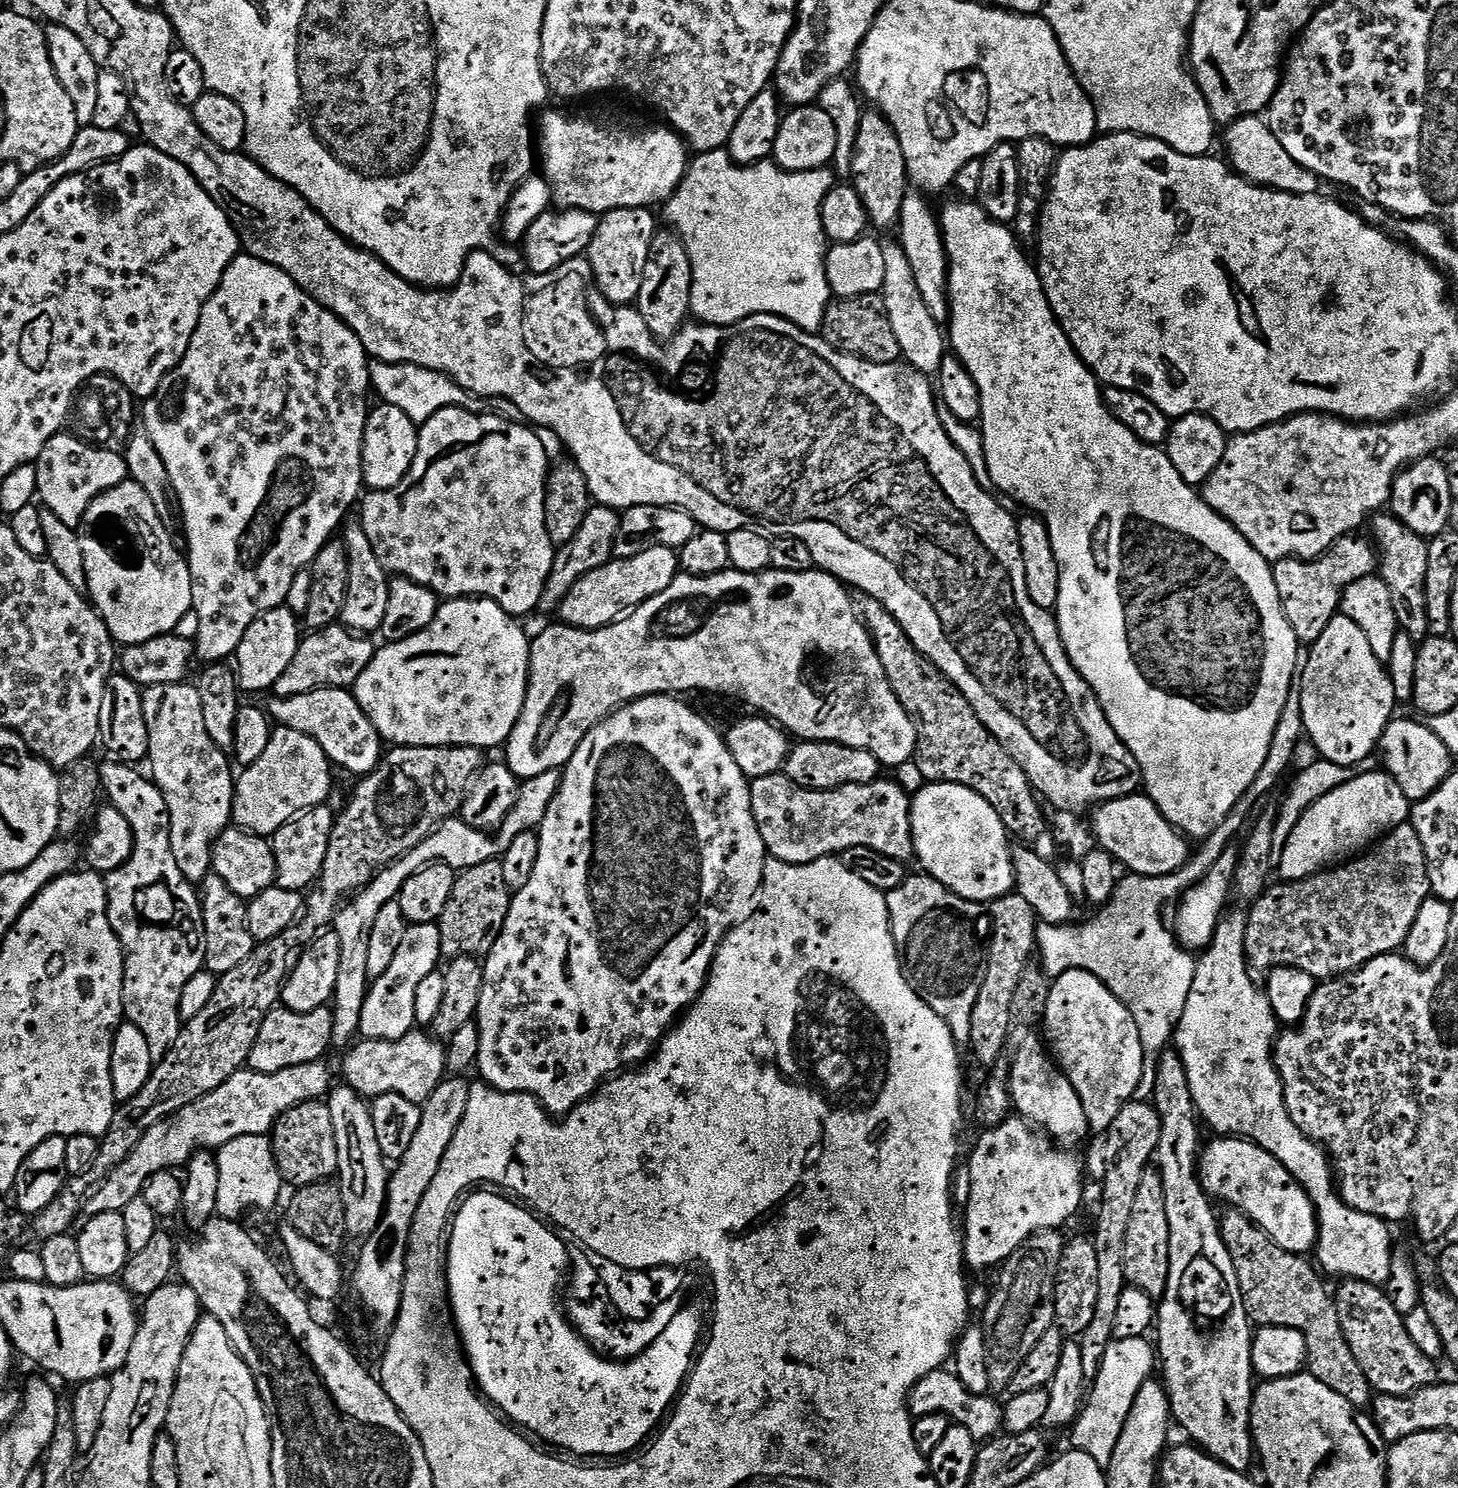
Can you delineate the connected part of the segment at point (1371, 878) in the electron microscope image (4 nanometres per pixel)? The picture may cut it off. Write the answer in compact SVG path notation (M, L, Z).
M1411 823L1398 825L1380 842L1369 856L1361 860L1349 859L1331 870L1317 872L1294 883L1273 883L1251 905L1246 916L1248 929L1244 953L1248 956L1249 965L1261 974L1267 974L1274 968L1296 968L1310 974L1317 982L1327 982L1333 977L1358 971L1379 955L1403 949L1418 912L1430 898L1432 883L1428 877L1428 863L1422 842Z

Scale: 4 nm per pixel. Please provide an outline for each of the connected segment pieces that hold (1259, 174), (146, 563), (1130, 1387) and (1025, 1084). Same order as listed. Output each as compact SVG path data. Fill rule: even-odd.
M1259 115L1243 116L1237 121L1227 125L1228 133L1224 136L1224 144L1228 147L1227 163L1231 171L1237 176L1243 177L1249 184L1255 184L1262 188L1271 188L1277 192L1288 192L1294 196L1317 195L1317 177L1307 172L1282 150L1282 144L1268 128L1267 119Z
M144 500L144 512L140 512L140 504L132 508L132 512L124 512L124 516L116 516L118 523L126 526L127 532L134 530L134 540L122 540L121 532L112 532L116 538L116 548L118 550L134 548L138 554L128 554L128 566L132 570L120 568L108 552L104 552L104 544L98 539L95 531L89 530L84 537L80 536L78 545L81 548L82 562L88 560L85 566L85 574L92 572L92 587L87 589L87 595L90 596L96 592L96 597L91 599L94 605L96 615L103 620L112 635L113 641L117 645L127 646L130 644L141 644L150 642L150 638L167 636L175 633L176 628L184 620L184 615L191 613L192 598L191 588L192 579L189 576L188 561L174 546L173 537L169 529L160 520L155 512L151 500ZM142 538L162 538L162 546L158 546L158 556L140 556L140 540Z
M1111 1344L1105 1351L1099 1370L1093 1379L1085 1404L1073 1423L1071 1444L1077 1451L1088 1453L1098 1462L1100 1468L1107 1469L1113 1457L1114 1446L1122 1432L1126 1418L1133 1408L1134 1398L1145 1382L1151 1379L1152 1362L1156 1354L1153 1347L1138 1346L1142 1344Z
M1028 1026L1017 1027L1010 1036L1010 1056L1011 1052L1008 1095L1013 1109L1029 1125L1047 1133L1057 1145L1072 1146L1068 1144L1076 1144L1084 1135L1088 1136L1090 1131L1087 1118L1083 1113L1082 1102L1075 1088L1061 1072L1059 1064L1046 1051L1041 1033L1039 1031L1036 1033L1036 1030Z

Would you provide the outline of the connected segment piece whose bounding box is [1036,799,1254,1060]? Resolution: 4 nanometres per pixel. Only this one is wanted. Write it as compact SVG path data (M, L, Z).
M1239 800L1231 814L1211 834L1201 841L1197 852L1189 857L1186 864L1170 875L1142 876L1136 873L1121 875L1116 883L1112 896L1100 909L1100 926L1090 926L1084 934L1084 944L1078 944L1077 940L1062 926L1041 923L1036 929L1036 943L1038 958L1040 956L1041 969L1049 979L1056 979L1060 975L1075 969L1092 973L1102 981L1107 989L1121 1001L1125 1002L1134 1019L1144 1052L1145 1059L1156 1060L1162 1056L1175 1035L1177 1022L1181 1020L1182 1010L1185 1009L1189 998L1190 987L1193 985L1196 973L1195 957L1183 949L1173 936L1171 929L1164 924L1162 910L1167 902L1177 901L1186 891L1200 883L1216 862L1222 858L1222 854L1231 849L1232 842L1245 822L1246 817L1251 817L1254 807Z

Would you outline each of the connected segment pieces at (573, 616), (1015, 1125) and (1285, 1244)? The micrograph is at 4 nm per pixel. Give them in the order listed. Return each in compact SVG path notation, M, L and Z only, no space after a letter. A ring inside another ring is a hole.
M648 546L645 552L624 559L613 558L598 570L586 574L566 594L558 609L563 623L576 628L602 628L613 624L625 614L655 595L662 594L672 584L678 573L678 556L673 549Z
M1009 1118L998 1127L979 1134L980 1152L974 1153L966 1161L970 1174L970 1198L967 1207L972 1208L972 1212L964 1216L962 1243L969 1269L995 1269L1003 1265L1008 1256L1014 1254L1018 1246L1022 1246L1022 1242L1026 1242L1036 1233L1063 1229L1063 1224L1080 1208L1080 1199L1084 1196L1084 1180L1080 1177L1079 1162L1068 1153L1071 1151L1057 1146L1051 1139L1029 1127L1023 1119Z
M1216 1138L1216 1141L1203 1149L1198 1160L1198 1175L1200 1184L1213 1201L1228 1204L1235 1211L1244 1213L1261 1232L1274 1241L1278 1247L1287 1252L1308 1254L1308 1251L1317 1247L1318 1213L1305 1185L1301 1183L1290 1170L1271 1156L1267 1150L1252 1143L1251 1140L1241 1138Z

